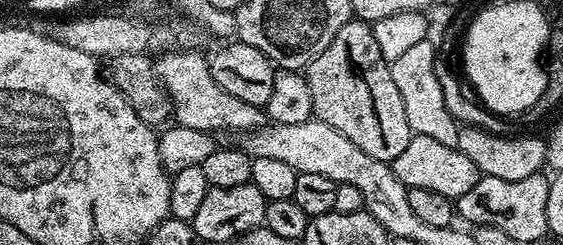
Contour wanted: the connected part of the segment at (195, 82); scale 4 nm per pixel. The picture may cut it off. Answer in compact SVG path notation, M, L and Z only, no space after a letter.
M186 50L183 54L166 52L157 59L156 69L158 81L166 89L172 107L172 118L177 125L197 130L242 130L251 132L267 125L268 119L263 107L253 106L244 100L232 96L232 92L224 92L216 80L212 80L210 63L207 55L197 54L194 50Z

